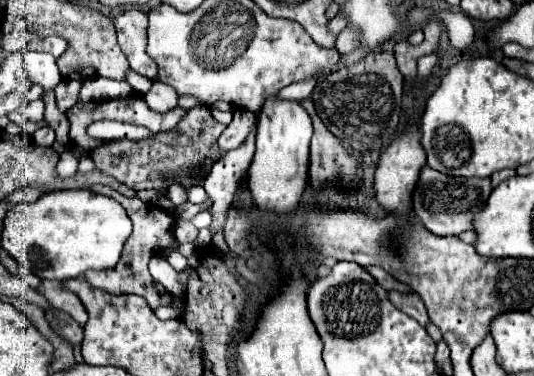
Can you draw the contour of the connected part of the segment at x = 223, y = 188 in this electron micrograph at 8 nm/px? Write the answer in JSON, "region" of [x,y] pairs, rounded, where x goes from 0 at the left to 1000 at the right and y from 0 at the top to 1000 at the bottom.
{"region":[[[478,354],[463,364],[463,375],[451,386],[451,396],[429,402],[414,428],[399,439],[399,455],[380,481],[380,497],[388,519],[399,529],[399,577],[403,593],[395,598],[395,620],[418,604],[421,593],[421,551],[436,540],[440,508],[448,503],[451,471],[463,460],[470,423],[478,407]]]}

